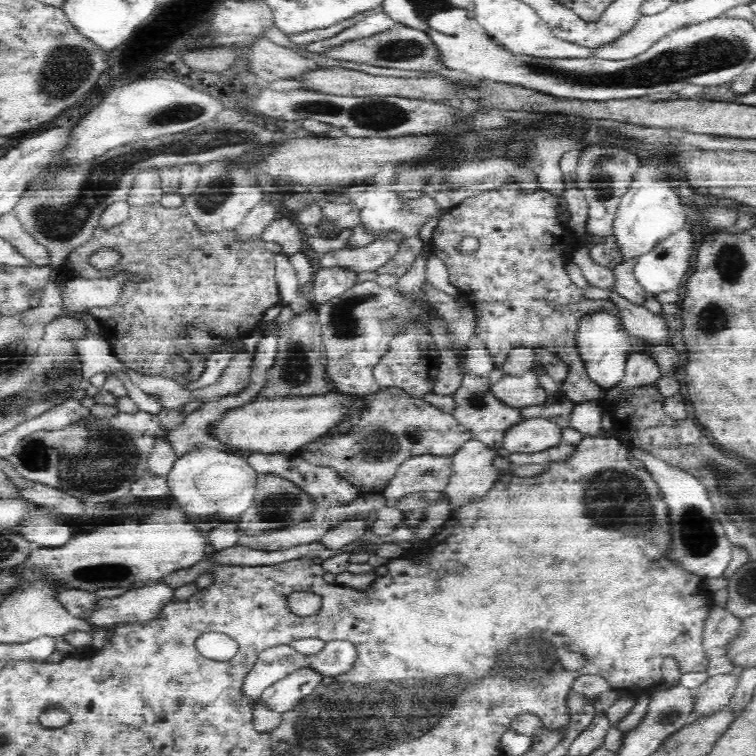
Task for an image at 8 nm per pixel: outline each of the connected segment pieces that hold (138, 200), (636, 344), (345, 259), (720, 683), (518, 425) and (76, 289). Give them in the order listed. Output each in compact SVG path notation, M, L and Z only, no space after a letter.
M152 168L152 170L142 170L136 174L132 190L126 201L130 207L142 206L161 201L164 194L159 169Z
M598 307L580 315L574 333L576 353L583 362L587 375L602 388L610 388L625 376L625 364L630 353L648 351L650 345L644 339L628 332L622 317L610 307Z
M372 242L364 247L357 249L335 248L328 249L323 257L320 256L319 263L321 267L334 265L348 265L358 269L358 272L365 270L380 269L386 262L390 262L399 252L399 245L394 242Z
M720 674L708 677L700 686L694 688L692 716L695 720L708 718L724 710L736 684L735 676Z
M521 417L503 434L503 447L508 452L538 452L561 442L560 427L542 417Z
M120 274L114 280L68 280L61 284L64 305L78 313L84 313L89 306L109 305L117 299L123 280L128 278Z

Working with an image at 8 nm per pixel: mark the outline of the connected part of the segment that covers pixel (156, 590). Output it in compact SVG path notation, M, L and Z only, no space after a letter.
M156 580L140 588L127 588L116 598L94 596L90 612L83 616L86 622L110 628L122 621L142 622L154 618L160 610L174 599L176 587Z

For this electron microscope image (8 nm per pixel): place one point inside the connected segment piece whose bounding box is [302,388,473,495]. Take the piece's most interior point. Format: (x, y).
(397, 426)

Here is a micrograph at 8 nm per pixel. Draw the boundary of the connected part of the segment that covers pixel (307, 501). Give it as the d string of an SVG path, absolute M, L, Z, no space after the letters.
M259 472L254 502L241 514L238 524L242 533L246 535L270 534L310 520L319 507L318 501L292 479L276 473Z

